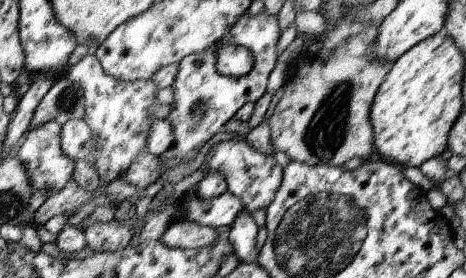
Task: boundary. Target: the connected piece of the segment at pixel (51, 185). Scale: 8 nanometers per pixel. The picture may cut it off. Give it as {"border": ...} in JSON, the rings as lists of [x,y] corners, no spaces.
{"border":[[[58,121],[41,124],[26,133],[25,139],[16,152],[16,157],[22,160],[30,175],[31,188],[33,190],[45,189],[48,197],[57,194],[73,179],[76,161],[63,153],[61,134],[62,125]]]}

